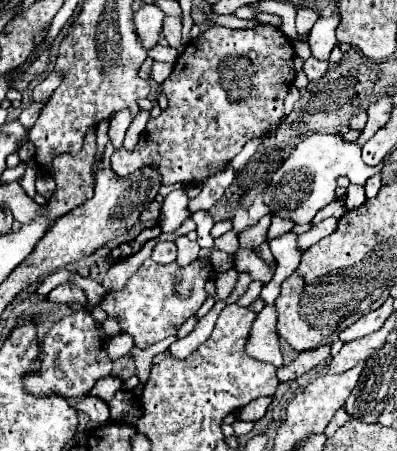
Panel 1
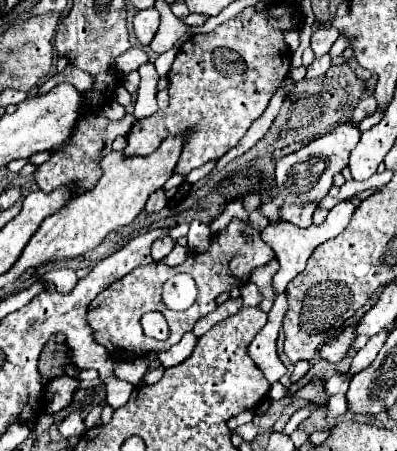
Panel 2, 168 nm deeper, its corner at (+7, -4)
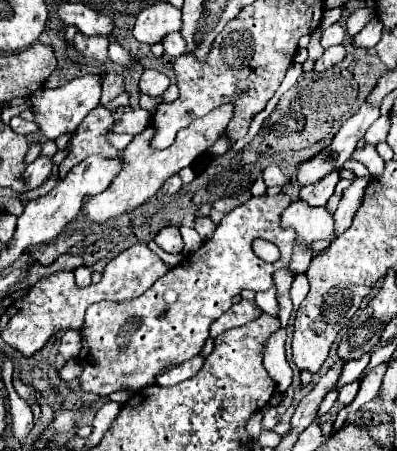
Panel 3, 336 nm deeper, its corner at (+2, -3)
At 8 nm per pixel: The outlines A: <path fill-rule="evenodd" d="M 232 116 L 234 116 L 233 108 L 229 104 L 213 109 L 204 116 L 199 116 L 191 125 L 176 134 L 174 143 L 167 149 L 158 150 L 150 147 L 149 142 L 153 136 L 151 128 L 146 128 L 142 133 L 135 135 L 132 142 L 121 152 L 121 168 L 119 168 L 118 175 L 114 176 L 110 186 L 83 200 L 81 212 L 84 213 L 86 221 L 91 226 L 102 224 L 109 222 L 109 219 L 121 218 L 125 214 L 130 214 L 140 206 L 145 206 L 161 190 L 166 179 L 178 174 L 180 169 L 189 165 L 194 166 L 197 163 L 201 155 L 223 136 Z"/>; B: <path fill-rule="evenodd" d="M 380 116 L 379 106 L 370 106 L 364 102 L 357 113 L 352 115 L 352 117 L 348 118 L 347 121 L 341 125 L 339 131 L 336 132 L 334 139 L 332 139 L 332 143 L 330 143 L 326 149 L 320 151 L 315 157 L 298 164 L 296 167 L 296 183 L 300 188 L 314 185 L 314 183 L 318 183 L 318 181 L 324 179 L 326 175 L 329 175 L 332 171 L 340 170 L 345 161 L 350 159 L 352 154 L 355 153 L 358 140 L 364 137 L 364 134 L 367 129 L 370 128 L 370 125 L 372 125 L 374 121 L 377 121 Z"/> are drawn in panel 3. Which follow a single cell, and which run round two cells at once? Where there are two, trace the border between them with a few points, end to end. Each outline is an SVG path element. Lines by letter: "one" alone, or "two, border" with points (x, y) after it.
A: one
B: one

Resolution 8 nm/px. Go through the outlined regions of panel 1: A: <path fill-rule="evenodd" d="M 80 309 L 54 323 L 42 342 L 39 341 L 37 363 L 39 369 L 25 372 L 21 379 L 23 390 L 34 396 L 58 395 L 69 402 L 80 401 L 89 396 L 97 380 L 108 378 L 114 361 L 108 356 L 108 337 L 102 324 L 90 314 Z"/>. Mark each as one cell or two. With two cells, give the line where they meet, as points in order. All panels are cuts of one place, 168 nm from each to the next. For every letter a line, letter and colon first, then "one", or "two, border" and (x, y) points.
A: one

